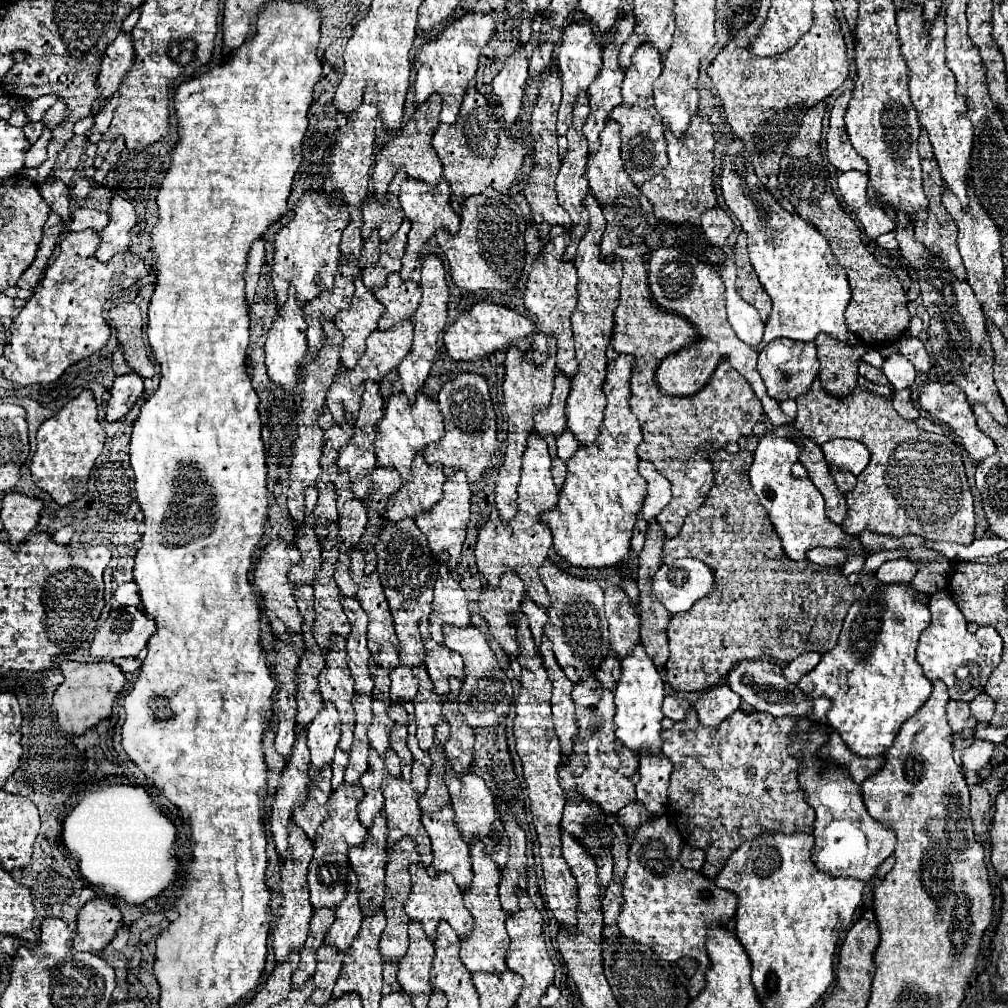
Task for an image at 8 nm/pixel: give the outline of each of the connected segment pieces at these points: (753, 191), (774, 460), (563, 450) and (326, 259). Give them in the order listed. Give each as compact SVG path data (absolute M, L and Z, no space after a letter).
M726 169L726 185L742 185L742 187L738 187L738 191L746 191L746 209L740 205L740 209L734 207L732 211L740 219L742 229L750 235L748 255L750 255L752 267L754 267L762 287L766 289L766 293L772 297L772 313L766 321L764 337L758 345L758 351L760 351L760 347L768 345L770 341L774 341L778 337L788 337L794 341L814 341L818 333L826 333L834 339L846 341L848 327L844 323L844 311L846 311L848 301L850 301L850 287L848 287L846 271L838 263L838 259L832 255L826 237L814 225L802 221L798 213L788 213L786 209L782 209L778 205L778 201L756 179L754 169L734 171L734 173L738 173L738 177L730 177L730 173L732 171Z
M764 419L764 423L768 431L764 437L760 437L758 449L754 451L754 463L748 475L750 475L750 485L754 487L754 493L758 495L760 503L766 505L766 511L774 523L776 533L782 539L786 555L794 561L804 561L808 551L816 547L848 547L860 555L870 555L856 537L848 535L846 531L842 531L840 525L836 525L826 517L824 497L814 487L814 483L810 479L796 479L792 475L790 467L798 461L800 447L790 439L778 437L768 419Z
M566 429L562 437L558 437L558 457L562 461L568 461L572 457L572 453L576 453L576 447L578 447L578 441L574 439L572 431Z
M314 195L302 199L300 205L292 207L294 217L274 235L274 265L271 279L276 289L278 307L286 303L288 287L296 287L296 297L300 303L312 301L322 287L330 289L334 285L334 275L340 259L340 235L346 229L350 217L348 213L336 213L338 207L314 207Z

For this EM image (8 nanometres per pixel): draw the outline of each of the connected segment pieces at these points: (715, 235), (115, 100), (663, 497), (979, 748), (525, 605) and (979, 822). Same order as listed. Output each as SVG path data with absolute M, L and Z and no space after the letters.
M708 209L702 215L702 231L706 233L712 245L724 245L730 233L734 231L734 223L722 209Z
M118 91L114 94L114 97L109 101L108 105L104 107L101 112L99 112L94 117L94 125L93 127L88 130L85 135L89 136L90 134L94 132L99 132L101 134L104 134L108 127L110 126L110 123L113 118L113 112L114 109L118 106L118 103L120 102L120 94Z
M640 461L638 471L646 479L646 483L648 483L646 499L642 503L642 515L644 515L646 521L650 521L670 501L670 497L672 497L672 493L670 493L670 481L662 473L658 473L654 469L654 465L648 463L648 461Z
M974 741L968 749L964 749L962 753L962 763L964 763L964 769L974 769L974 771L980 771L982 767L988 765L990 757L992 757L992 751L994 751L994 743L990 741Z
M524 597L524 601L522 601L522 607L520 607L524 613L526 613L526 617L530 619L530 631L532 631L532 635L534 635L534 641L538 643L538 647L540 647L540 639L542 639L542 627L546 625L546 619L548 619L548 609L546 607L538 607L538 605L534 605L534 601L532 599L528 599L528 597Z
M974 785L970 787L970 819L974 823L974 833L982 835L990 829L992 823L992 803L990 803L990 795L986 793L986 789L982 785Z

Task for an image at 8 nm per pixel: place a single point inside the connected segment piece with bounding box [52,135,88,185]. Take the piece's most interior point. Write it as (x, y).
(68, 158)

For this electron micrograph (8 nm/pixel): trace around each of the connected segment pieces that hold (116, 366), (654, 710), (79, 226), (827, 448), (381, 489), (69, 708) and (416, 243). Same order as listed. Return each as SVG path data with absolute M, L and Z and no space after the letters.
M116 347L114 355L112 355L112 369L114 369L116 375L126 375L126 373L130 373L130 367L126 365L126 361L124 361L124 353L122 353L120 347Z
M638 643L632 653L628 653L622 659L622 675L614 689L614 703L616 703L616 739L622 741L626 747L640 751L642 747L648 747L652 751L660 751L662 739L662 699L664 699L664 681L660 673L656 671L652 659L644 651L644 645Z
M76 209L70 221L70 231L84 231L84 229L94 229L96 233L102 233L102 229L108 225L108 215L92 209Z
M832 439L822 445L822 453L830 471L838 469L852 475L860 475L870 459L870 451L860 441L850 439Z
M376 465L370 477L372 477L372 489L368 495L370 501L388 501L388 497L394 495L402 485L402 479L398 471L394 471L394 467Z
M62 661L60 665L64 683L58 685L54 693L54 707L56 707L56 721L58 725L72 735L82 735L86 729L96 725L98 721L110 717L112 705L116 695L122 691L126 677L114 663L76 663L76 661Z
M406 179L402 185L400 185L400 205L406 213L406 217L410 219L412 223L412 229L408 233L408 243L406 243L406 253L402 257L402 269L400 269L400 275L402 279L410 279L410 273L416 269L418 261L420 261L420 247L434 235L436 229L444 227L448 229L452 235L460 229L460 215L452 209L450 205L450 185L442 179L436 187L430 187L422 181L416 181L416 179Z

